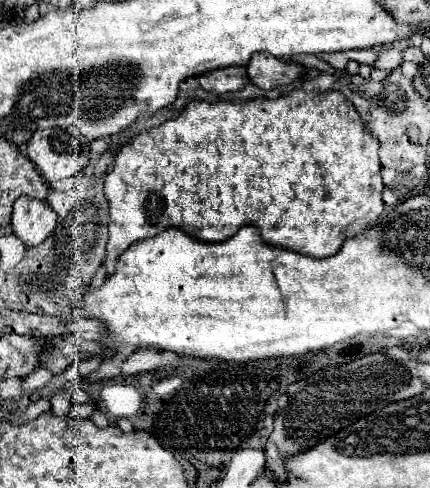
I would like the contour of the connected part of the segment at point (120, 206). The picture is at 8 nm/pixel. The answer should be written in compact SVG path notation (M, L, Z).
M292 90L276 100L270 100L270 98L252 98L246 102L226 102L226 100L222 102L220 100L214 104L210 104L206 100L192 100L186 104L186 108L180 112L178 118L166 120L158 128L140 132L138 136L134 136L132 140L123 145L120 154L116 156L114 170L108 172L106 182L104 182L104 192L110 202L110 222L108 222L110 238L108 238L106 258L104 258L106 272L108 274L114 272L118 258L132 242L156 236L164 228L170 228L170 226L182 228L184 232L192 234L192 238L198 238L204 242L222 242L222 240L228 240L230 236L234 236L242 226L252 224L262 230L262 238L268 244L298 250L298 252L304 252L304 254L316 256L316 258L334 256L340 250L344 238L364 232L384 212L384 202L382 202L384 184L382 184L380 170L382 170L382 166L380 166L380 156L378 156L378 138L366 130L354 104L338 90L328 90L328 92Z

